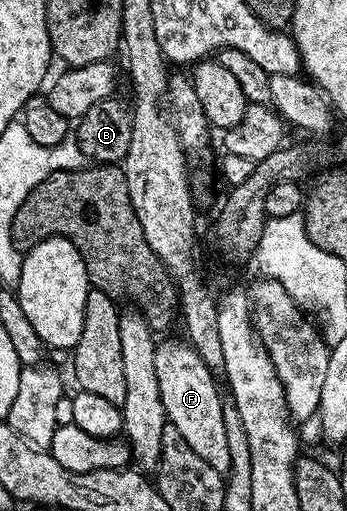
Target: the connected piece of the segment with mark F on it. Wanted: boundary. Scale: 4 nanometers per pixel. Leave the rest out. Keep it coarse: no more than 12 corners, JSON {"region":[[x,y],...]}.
{"region":[[187,340],[156,347],[168,420],[214,471],[232,465],[225,398]]}

